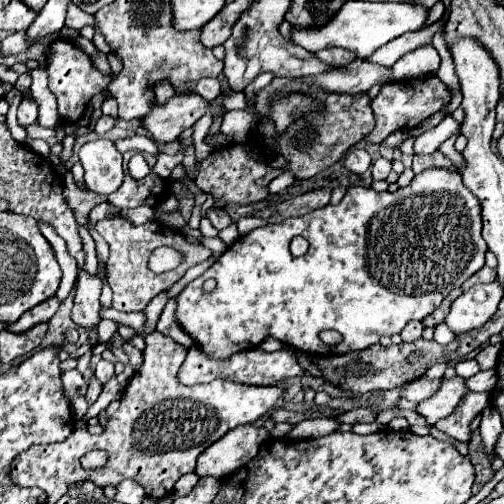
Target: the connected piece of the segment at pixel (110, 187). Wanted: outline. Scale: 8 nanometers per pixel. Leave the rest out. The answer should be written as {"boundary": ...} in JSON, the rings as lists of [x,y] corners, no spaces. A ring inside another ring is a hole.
{"boundary":[[[99,138],[79,150],[85,168],[85,186],[99,194],[115,192],[123,182],[123,156],[111,140]]]}

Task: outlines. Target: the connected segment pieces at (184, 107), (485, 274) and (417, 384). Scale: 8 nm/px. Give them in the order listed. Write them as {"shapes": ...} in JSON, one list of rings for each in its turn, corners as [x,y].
{"shapes":[[[[173,94],[165,104],[151,104],[151,112],[143,116],[141,126],[157,142],[173,142],[181,136],[183,130],[191,128],[207,108],[215,114],[223,108],[223,96],[213,102],[203,100],[199,94]]],[[[487,266],[487,270],[479,270],[473,278],[469,278],[469,280],[462,285],[462,290],[463,292],[466,292],[471,286],[475,286],[475,284],[481,284],[481,282],[493,282],[495,278],[497,278],[497,276],[495,276],[495,270]]],[[[421,376],[415,382],[409,382],[401,388],[401,398],[409,400],[409,402],[421,402],[425,398],[429,398],[431,394],[435,394],[439,390],[441,380],[429,380],[425,376]]]]}

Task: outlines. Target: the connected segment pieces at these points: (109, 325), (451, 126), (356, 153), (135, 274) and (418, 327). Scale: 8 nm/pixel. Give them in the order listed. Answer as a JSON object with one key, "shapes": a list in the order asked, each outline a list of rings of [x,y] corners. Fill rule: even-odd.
{"shapes":[[[[102,319],[98,326],[98,336],[95,345],[105,343],[118,331],[119,326],[115,322]]],[[[445,116],[445,120],[439,126],[415,138],[415,146],[413,146],[415,154],[433,154],[457,130],[459,130],[459,124],[451,116]]],[[[351,148],[349,154],[345,156],[343,164],[345,164],[345,168],[347,168],[349,172],[353,172],[353,174],[363,174],[363,172],[369,168],[369,164],[371,164],[371,156],[369,156],[363,148]]],[[[111,216],[111,218],[105,218],[105,220],[97,222],[95,230],[109,244],[109,260],[107,260],[109,286],[113,290],[113,308],[119,310],[119,312],[141,312],[141,310],[145,310],[145,306],[157,294],[171,288],[189,268],[207,260],[213,254],[211,250],[204,246],[187,242],[187,238],[181,232],[177,232],[177,230],[165,226],[165,224],[159,224],[159,222],[147,222],[147,224],[135,226],[127,218]],[[159,246],[171,246],[177,252],[181,252],[184,257],[181,266],[177,266],[175,270],[165,272],[165,274],[153,274],[147,268],[147,260],[149,260],[151,252]]],[[[411,320],[411,322],[403,328],[401,338],[403,338],[405,342],[413,342],[413,340],[421,338],[421,332],[423,332],[423,324],[421,324],[419,320]]]]}

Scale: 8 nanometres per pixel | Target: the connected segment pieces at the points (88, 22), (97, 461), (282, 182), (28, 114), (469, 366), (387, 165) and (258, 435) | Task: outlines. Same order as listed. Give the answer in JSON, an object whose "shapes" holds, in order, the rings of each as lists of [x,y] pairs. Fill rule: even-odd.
{"shapes":[[[[69,4],[69,8],[67,8],[67,26],[77,28],[77,30],[81,30],[85,26],[95,28],[95,18],[85,14],[85,12],[81,12],[81,8],[77,8],[75,4]]],[[[93,450],[93,452],[85,454],[85,456],[81,458],[83,468],[97,468],[97,466],[103,466],[105,460],[107,460],[105,454],[107,454],[107,452],[103,452],[103,450]]],[[[281,172],[271,184],[269,184],[269,190],[271,192],[281,192],[281,190],[285,190],[285,188],[289,188],[289,186],[293,186],[295,184],[295,174],[293,172]]],[[[23,98],[23,102],[19,104],[19,110],[17,110],[17,118],[19,118],[21,126],[33,124],[37,120],[37,102]]],[[[461,360],[455,364],[455,372],[457,372],[457,376],[467,380],[479,372],[479,366],[475,364],[475,360]]],[[[385,158],[375,160],[373,166],[371,166],[371,176],[373,176],[373,180],[385,180],[389,172],[391,172],[391,162],[385,160]]],[[[253,424],[239,426],[235,432],[227,432],[223,440],[217,440],[207,450],[201,452],[197,460],[195,474],[197,476],[213,476],[223,478],[235,472],[239,466],[247,464],[259,452],[259,446],[269,438],[265,428],[257,428]]]]}

